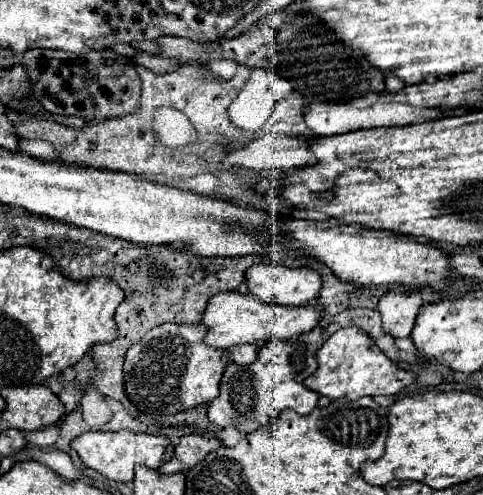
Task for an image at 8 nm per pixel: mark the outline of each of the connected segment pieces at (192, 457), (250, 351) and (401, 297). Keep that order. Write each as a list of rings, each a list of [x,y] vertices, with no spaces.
[[[200,434],[182,436],[180,444],[174,448],[172,460],[162,464],[158,472],[160,474],[186,472],[192,466],[196,466],[200,460],[204,460],[218,446],[222,446],[222,440],[218,440],[218,438],[206,438],[206,436],[200,436]]]
[[[244,344],[244,346],[236,346],[230,350],[230,362],[236,364],[252,364],[256,360],[256,352],[258,348],[252,344]]]
[[[386,292],[378,302],[384,332],[392,338],[408,338],[420,306],[422,296],[418,292]]]

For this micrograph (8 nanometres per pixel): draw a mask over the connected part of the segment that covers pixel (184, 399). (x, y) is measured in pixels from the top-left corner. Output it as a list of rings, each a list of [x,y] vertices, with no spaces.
[[[162,324],[148,330],[142,340],[126,350],[124,360],[124,386],[130,402],[140,410],[156,410],[162,414],[176,414],[182,410],[196,408],[200,404],[208,404],[218,396],[220,378],[228,366],[228,350],[218,350],[204,346],[206,328],[202,324]]]

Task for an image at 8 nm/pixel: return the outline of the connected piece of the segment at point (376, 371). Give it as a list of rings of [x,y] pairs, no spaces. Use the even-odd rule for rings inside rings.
[[[356,326],[340,328],[338,332],[334,332],[316,352],[316,362],[318,370],[304,380],[306,388],[332,400],[360,400],[362,396],[398,394],[414,382],[414,376],[410,372],[404,372],[392,360],[388,360],[388,356],[374,344],[374,340]]]

